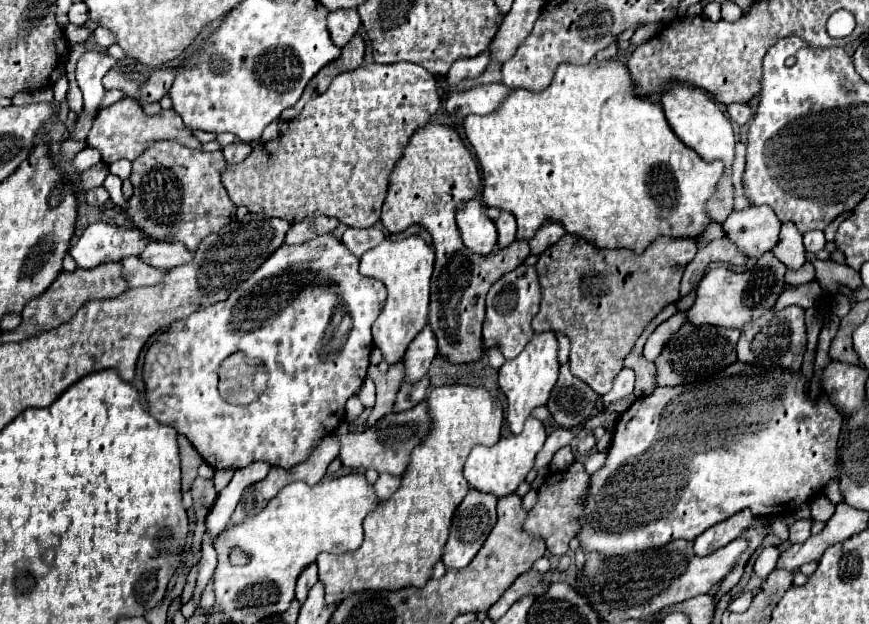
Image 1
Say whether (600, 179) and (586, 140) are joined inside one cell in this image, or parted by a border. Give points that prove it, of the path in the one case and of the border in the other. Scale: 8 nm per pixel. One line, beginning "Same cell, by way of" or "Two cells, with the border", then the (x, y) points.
Same cell, by way of (602, 159)

